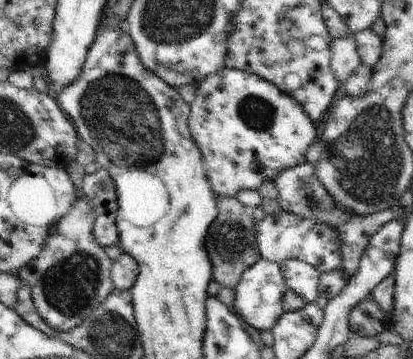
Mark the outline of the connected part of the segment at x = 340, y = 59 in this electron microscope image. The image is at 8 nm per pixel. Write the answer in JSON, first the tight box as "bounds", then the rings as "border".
{"bounds":[330,34,361,83],"border":[[[354,34],[332,40],[330,68],[338,82],[345,83],[361,64]]]}

